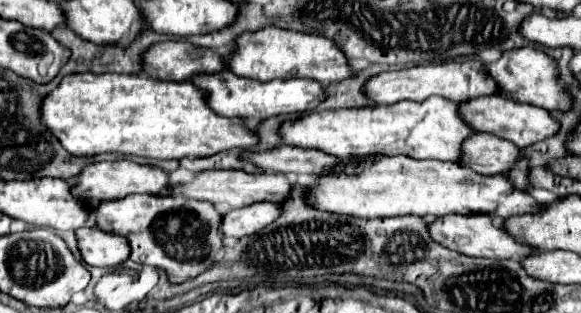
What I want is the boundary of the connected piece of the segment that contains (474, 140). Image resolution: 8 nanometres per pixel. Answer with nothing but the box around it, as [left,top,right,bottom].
[460,133,520,175]

